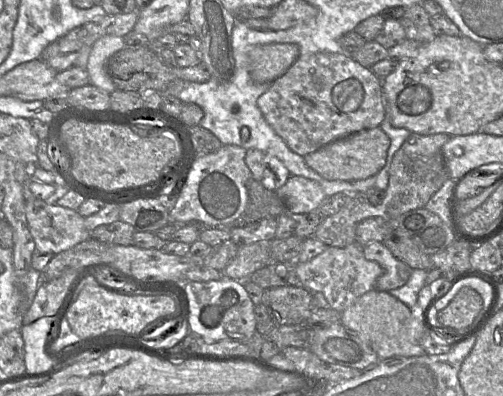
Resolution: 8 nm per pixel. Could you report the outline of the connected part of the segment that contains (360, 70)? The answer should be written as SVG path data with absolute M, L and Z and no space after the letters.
M349 54L299 56L257 101L265 120L295 153L305 156L362 130L379 127L385 117L382 79Z

